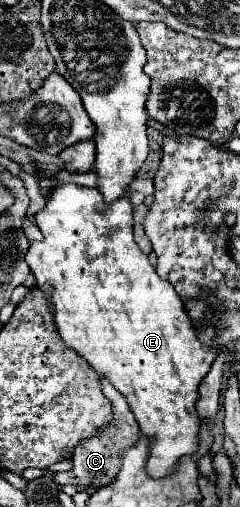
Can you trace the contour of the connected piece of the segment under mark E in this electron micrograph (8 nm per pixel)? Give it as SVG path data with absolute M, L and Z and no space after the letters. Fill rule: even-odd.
M57 183L47 193L45 209L35 213L35 221L37 221L37 227L41 229L41 233L43 233L43 241L31 241L29 251L25 255L25 261L27 261L29 269L31 269L31 273L35 275L37 289L43 291L45 295L49 295L49 299L51 299L53 319L55 319L57 333L63 339L63 343L67 347L75 349L77 353L81 353L95 371L103 373L115 385L115 389L121 391L127 397L129 407L131 407L131 411L133 411L133 415L135 415L135 419L137 419L137 423L141 427L141 433L147 433L149 439L153 439L151 445L149 445L151 455L149 455L149 461L147 461L147 473L151 473L151 477L161 477L163 473L171 473L171 469L173 469L175 461L179 461L179 457L195 453L197 433L199 433L199 417L195 413L197 385L207 375L207 369L211 367L211 361L215 359L215 349L203 349L199 345L199 341L195 341L195 333L191 333L191 321L187 321L187 313L183 313L181 297L175 293L175 289L165 279L161 279L157 275L157 271L149 263L147 255L135 243L135 237L133 237L133 211L135 211L135 207L131 205L131 197L129 195L123 195L123 197L115 199L113 203L105 203L103 195L97 189L81 187L81 185L75 185L75 183Z

